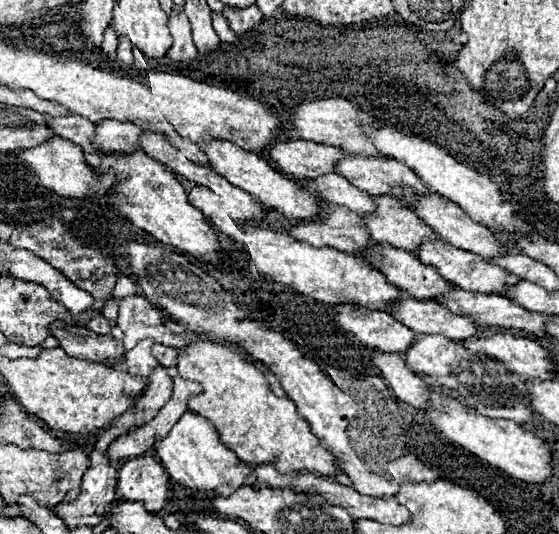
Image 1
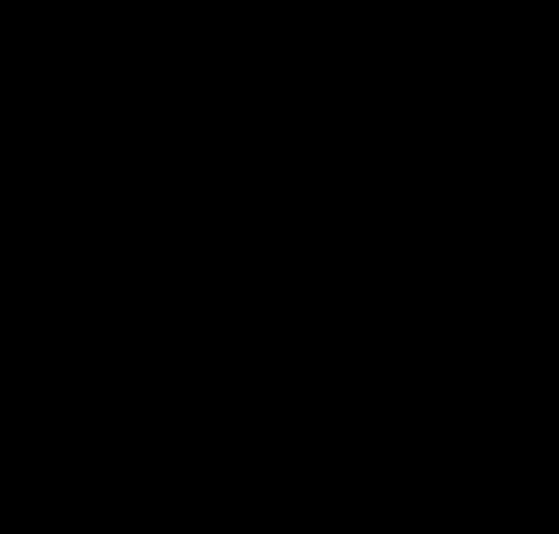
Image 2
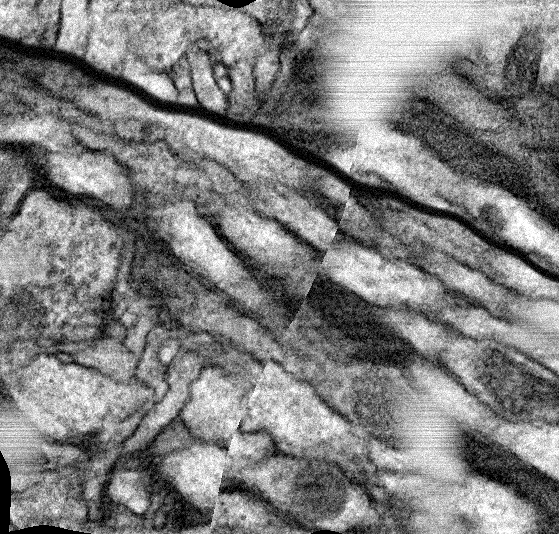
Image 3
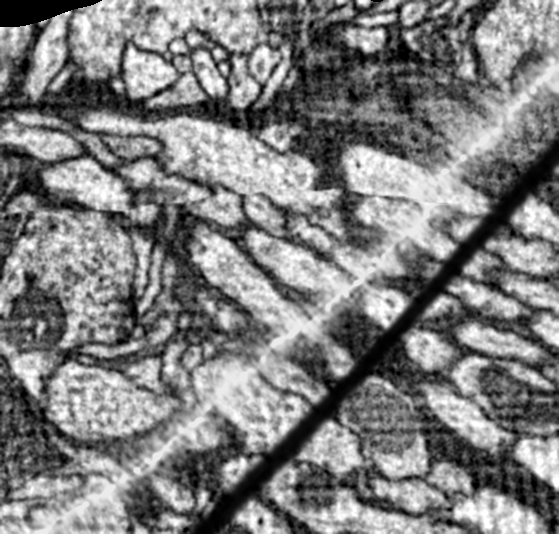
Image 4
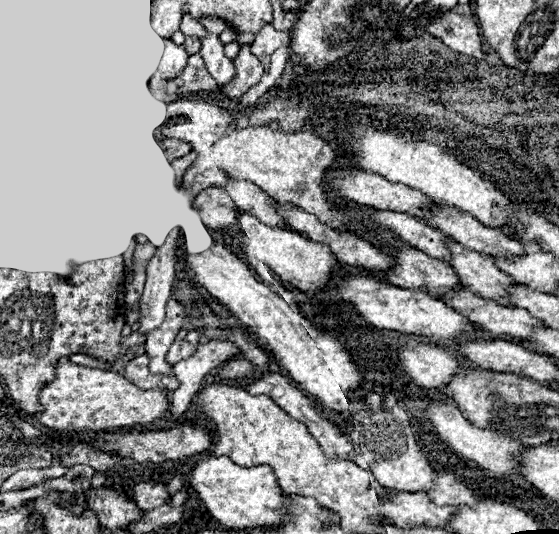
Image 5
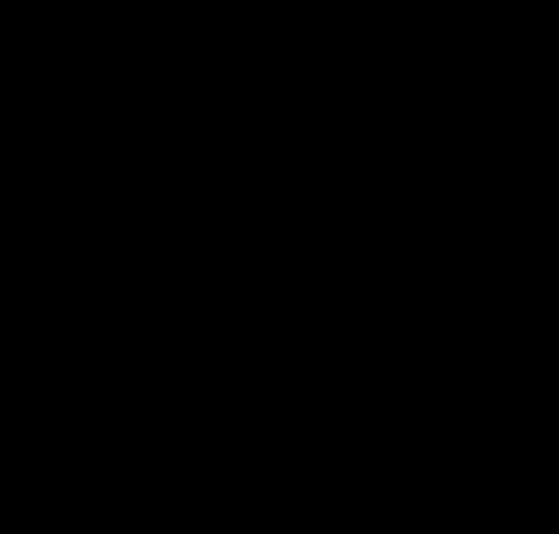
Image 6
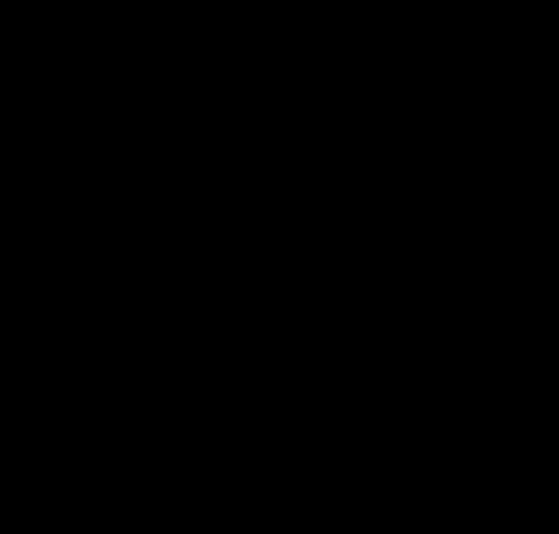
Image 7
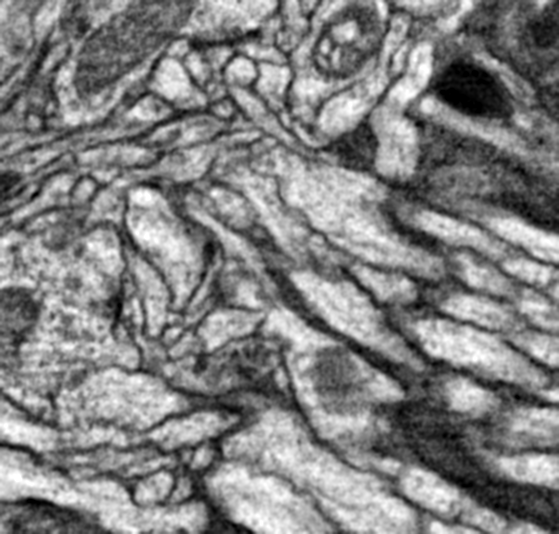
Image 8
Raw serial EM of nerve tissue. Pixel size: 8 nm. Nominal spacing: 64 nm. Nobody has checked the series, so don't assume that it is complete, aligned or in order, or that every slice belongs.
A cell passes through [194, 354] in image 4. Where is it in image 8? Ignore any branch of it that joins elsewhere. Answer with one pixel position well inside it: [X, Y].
[190, 343]

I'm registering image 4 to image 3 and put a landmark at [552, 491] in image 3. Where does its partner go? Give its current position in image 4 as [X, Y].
[550, 499]

